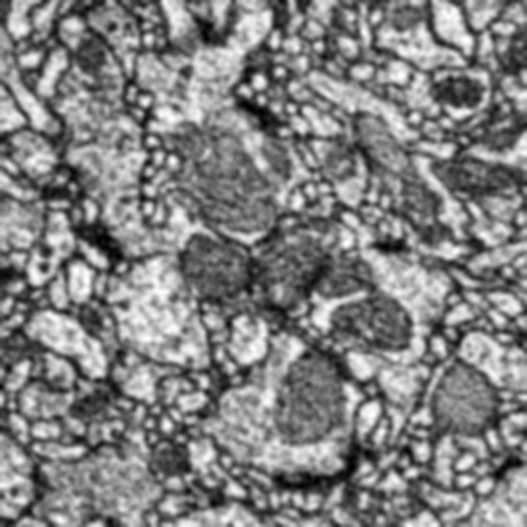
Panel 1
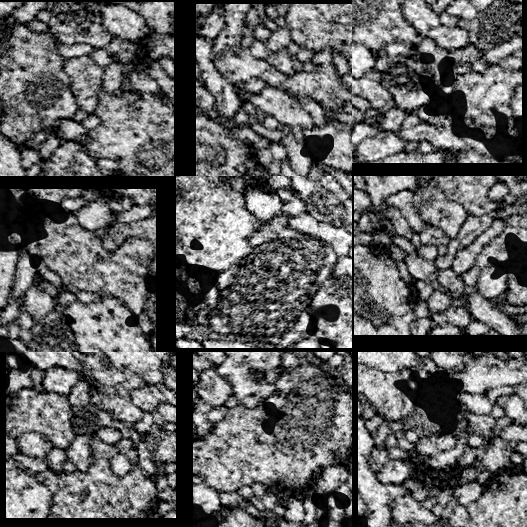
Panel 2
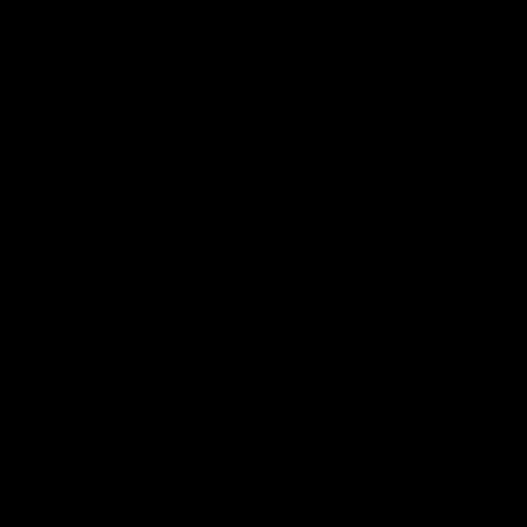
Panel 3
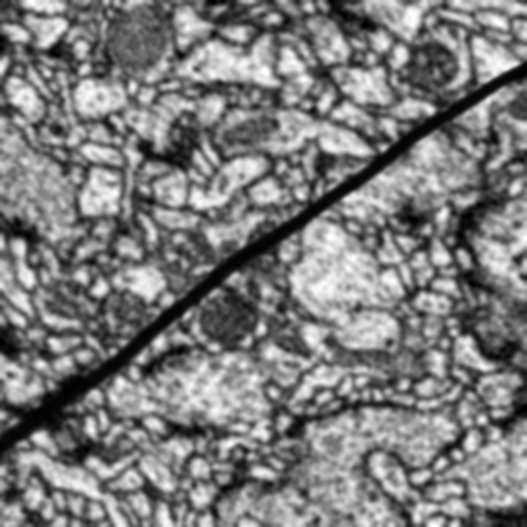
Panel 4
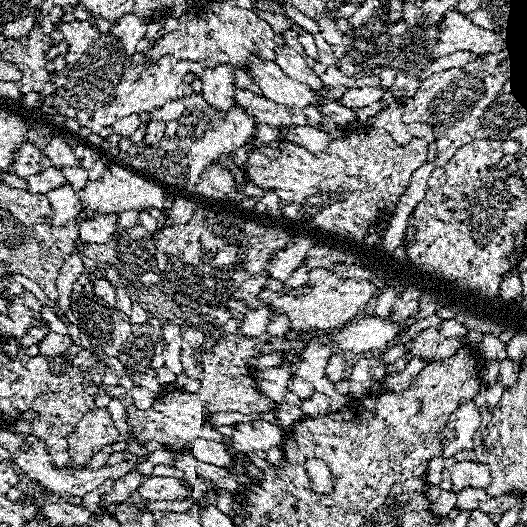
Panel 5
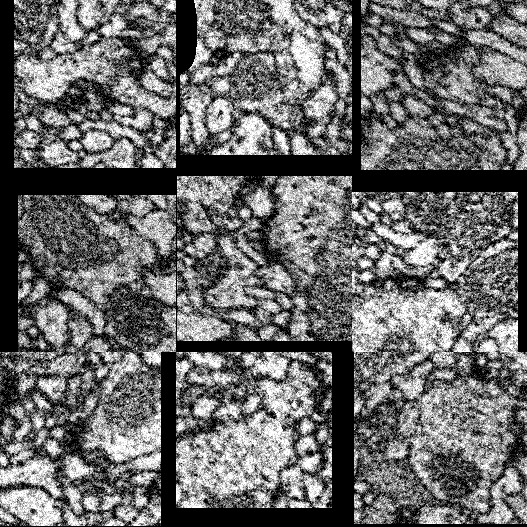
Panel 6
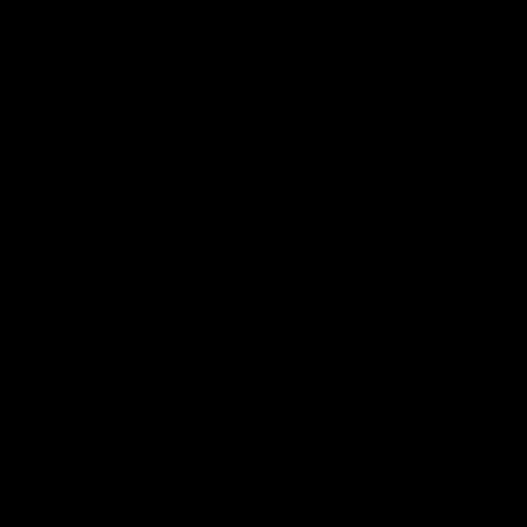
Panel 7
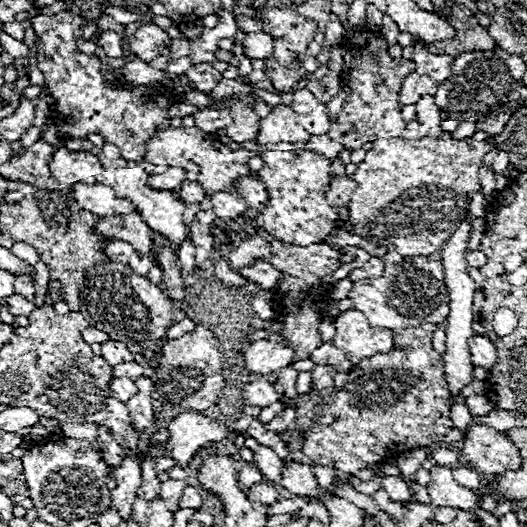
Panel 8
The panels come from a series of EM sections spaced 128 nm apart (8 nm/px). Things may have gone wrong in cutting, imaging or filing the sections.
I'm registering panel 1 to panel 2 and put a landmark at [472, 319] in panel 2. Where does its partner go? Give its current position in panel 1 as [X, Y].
[504, 331]

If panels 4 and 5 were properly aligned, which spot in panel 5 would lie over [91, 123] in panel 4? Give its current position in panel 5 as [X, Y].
[50, 146]

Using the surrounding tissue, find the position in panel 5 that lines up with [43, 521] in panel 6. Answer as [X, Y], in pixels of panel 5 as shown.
[19, 164]

